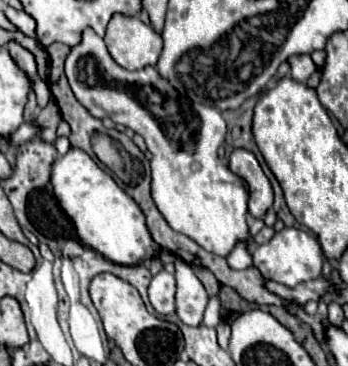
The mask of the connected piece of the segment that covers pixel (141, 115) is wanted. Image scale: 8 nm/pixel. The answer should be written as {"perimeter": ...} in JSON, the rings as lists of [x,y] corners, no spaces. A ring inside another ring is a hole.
{"perimeter":[[[85,29],[81,43],[71,47],[65,59],[65,75],[73,95],[93,117],[109,117],[145,139],[153,155],[151,197],[171,229],[187,235],[219,257],[227,257],[241,241],[247,245],[255,243],[247,227],[249,191],[243,187],[245,181],[229,171],[217,153],[227,131],[219,109],[181,97],[159,77],[155,67],[139,71],[119,67],[93,29]]]}

